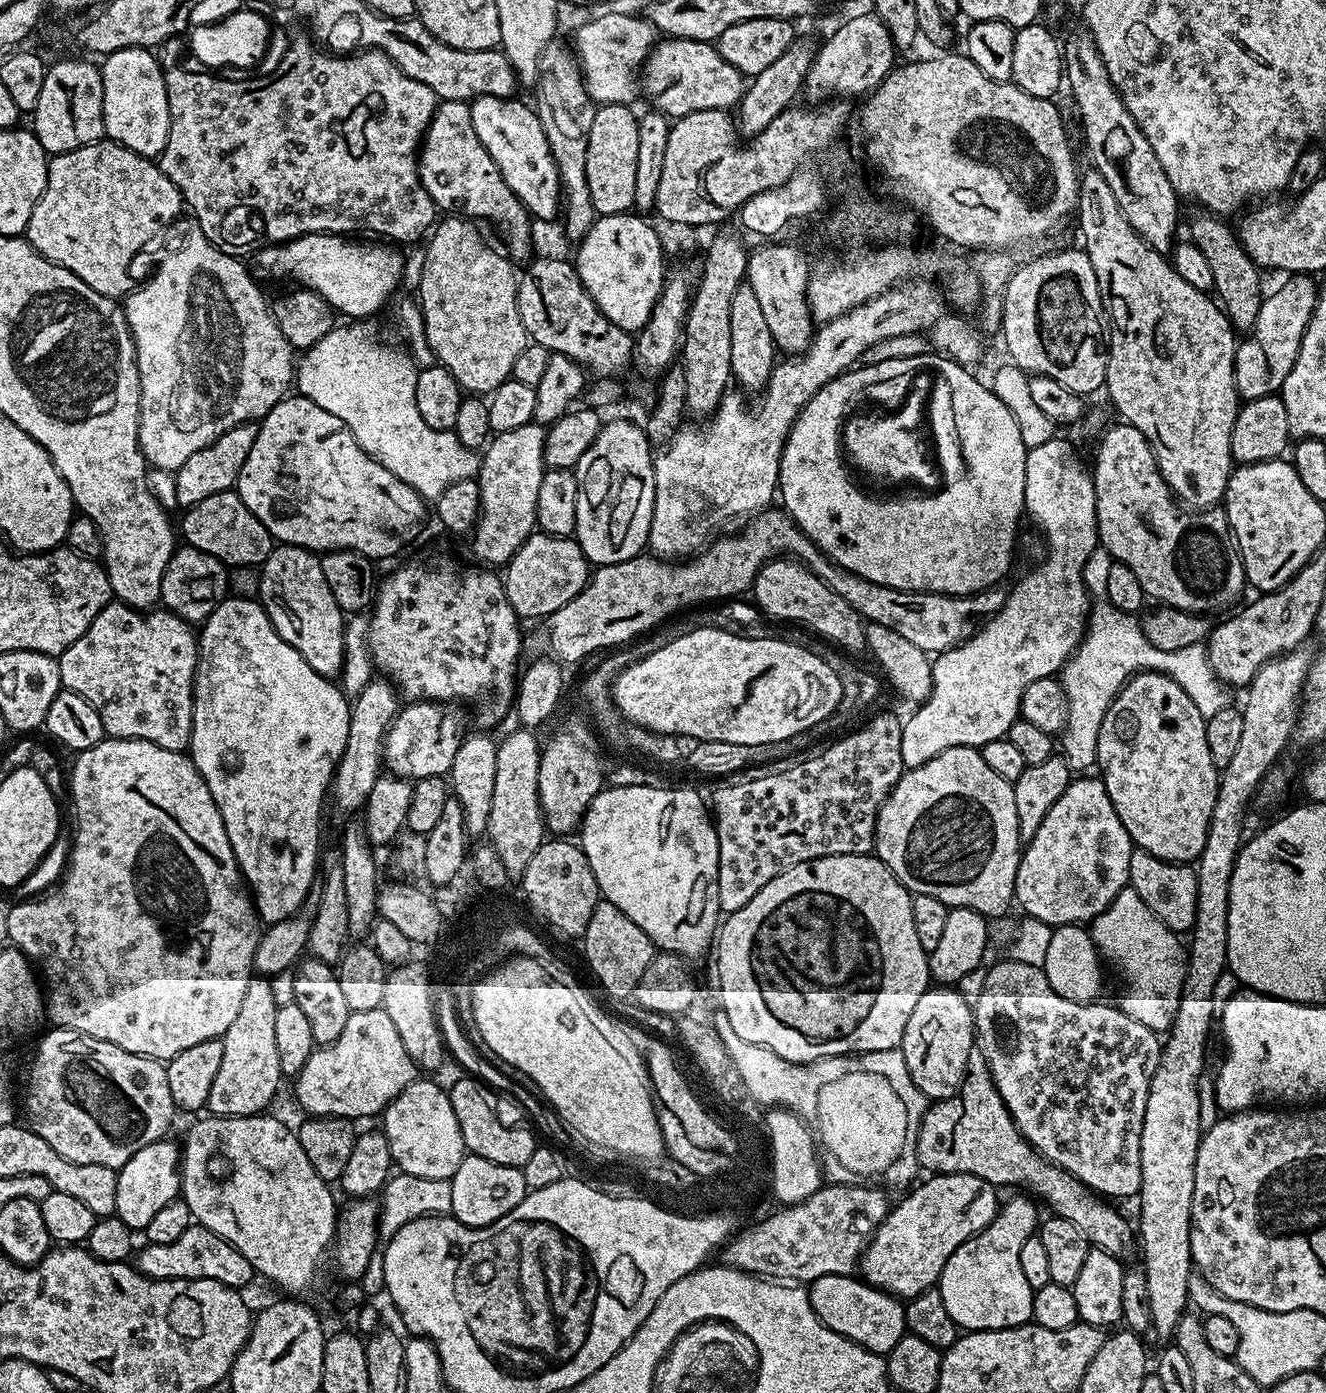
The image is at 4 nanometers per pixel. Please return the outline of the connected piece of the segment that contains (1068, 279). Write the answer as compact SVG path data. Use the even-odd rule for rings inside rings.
M1076 248L1040 256L1021 268L1019 265L1013 271L1002 293L1004 304L1000 308L999 331L1004 332L1004 344L1008 347L1007 359L1017 364L1023 372L1054 378L1054 382L1066 386L1072 392L1089 394L1104 388L1109 341L1106 339L1106 309L1104 301L1100 299L1094 266L1090 266L1087 252Z

